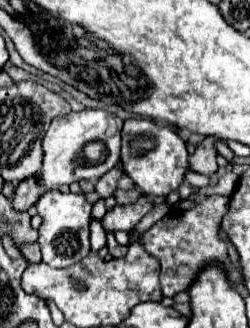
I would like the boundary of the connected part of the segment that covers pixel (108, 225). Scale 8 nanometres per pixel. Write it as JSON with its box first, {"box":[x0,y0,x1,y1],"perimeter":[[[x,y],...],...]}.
{"box":[102,196,152,232],"perimeter":[[[142,196],[138,198],[138,202],[128,204],[128,206],[114,206],[114,210],[106,212],[106,216],[102,218],[102,228],[106,232],[116,232],[116,230],[124,230],[130,232],[146,212],[150,212],[152,208],[152,198]]]}

